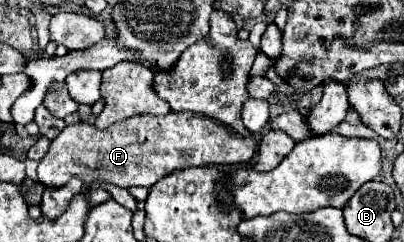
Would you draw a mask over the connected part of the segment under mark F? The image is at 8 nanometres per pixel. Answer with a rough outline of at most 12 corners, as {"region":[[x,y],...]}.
{"region":[[199,113],[67,125],[37,167],[151,187],[199,165],[239,165],[255,135]]}

